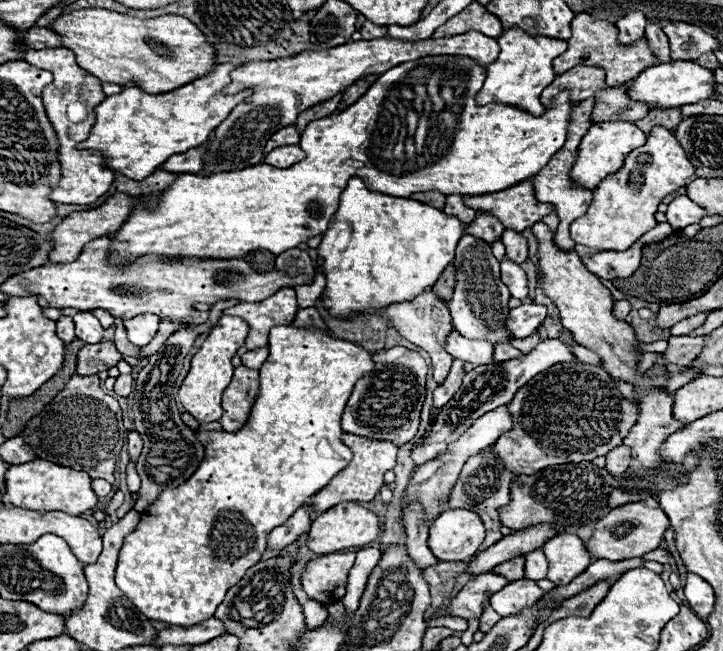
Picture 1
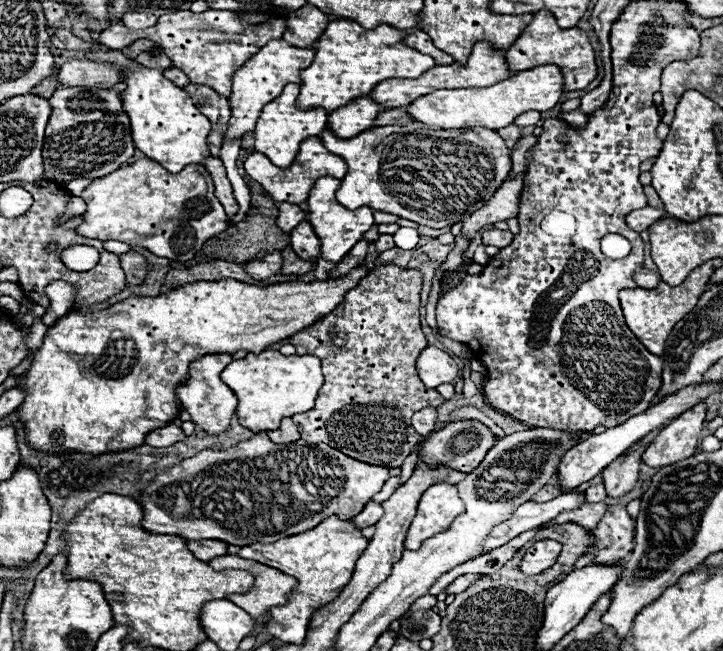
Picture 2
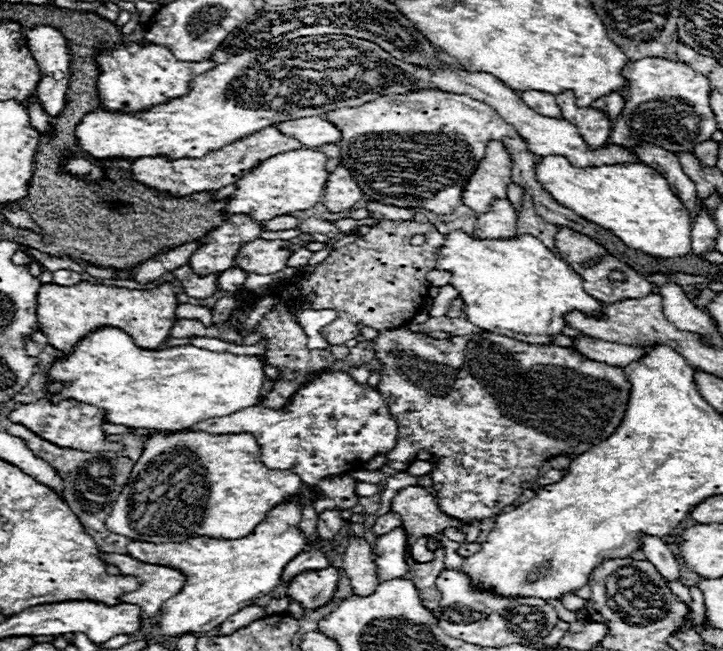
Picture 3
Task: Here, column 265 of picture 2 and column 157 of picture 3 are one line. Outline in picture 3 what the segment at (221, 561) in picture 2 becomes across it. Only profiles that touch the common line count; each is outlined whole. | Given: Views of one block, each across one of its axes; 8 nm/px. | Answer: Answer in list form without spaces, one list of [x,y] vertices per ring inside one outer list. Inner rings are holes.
[[[102,554],[102,560],[106,564],[118,566],[122,574],[132,574],[140,580],[140,588],[124,596],[122,602],[138,604],[142,608],[144,618],[158,616],[162,604],[170,596],[176,596],[186,584],[186,578],[182,578],[182,572],[176,572],[176,568],[146,564],[134,560],[128,554]]]

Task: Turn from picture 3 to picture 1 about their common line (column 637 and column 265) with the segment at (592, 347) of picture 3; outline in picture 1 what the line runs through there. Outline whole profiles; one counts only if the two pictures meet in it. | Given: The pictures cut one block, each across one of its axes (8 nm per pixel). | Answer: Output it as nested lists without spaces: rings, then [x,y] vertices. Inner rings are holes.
[[[256,348],[256,350],[248,350],[246,354],[242,354],[242,364],[248,368],[260,368],[268,358],[268,348]]]

